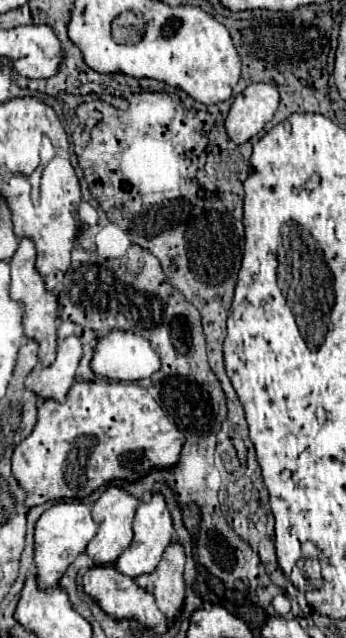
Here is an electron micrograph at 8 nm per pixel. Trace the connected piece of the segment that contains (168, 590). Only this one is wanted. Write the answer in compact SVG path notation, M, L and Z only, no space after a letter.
M173 542L163 552L163 558L155 568L155 572L143 574L135 580L143 590L155 596L155 602L167 616L167 620L173 620L183 606L183 594L185 594L183 566L185 566L183 546Z

